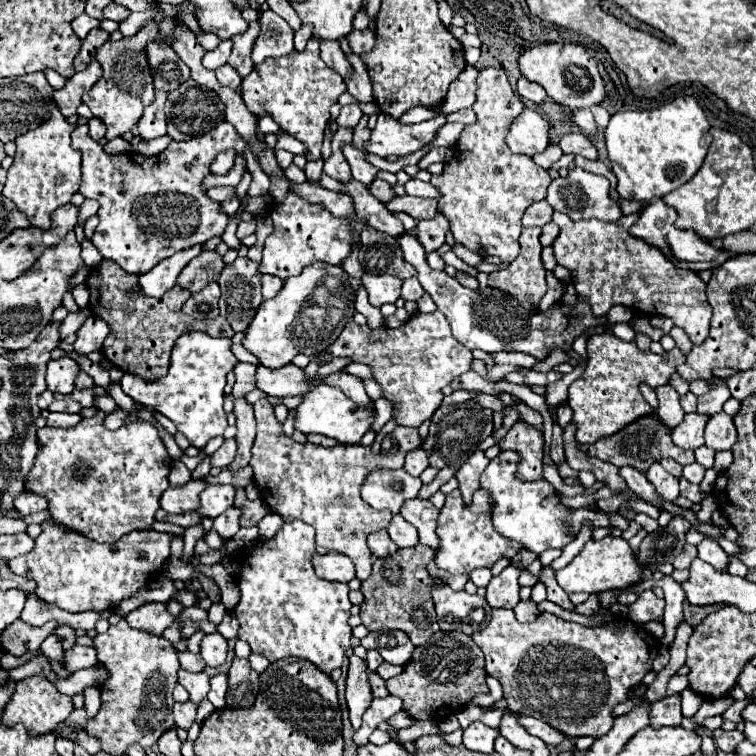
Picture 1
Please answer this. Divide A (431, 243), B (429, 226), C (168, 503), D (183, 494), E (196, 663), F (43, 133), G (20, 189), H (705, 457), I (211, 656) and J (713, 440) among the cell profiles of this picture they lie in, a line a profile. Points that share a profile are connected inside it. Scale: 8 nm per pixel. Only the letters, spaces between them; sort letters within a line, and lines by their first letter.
A B
C D
E
F G
H
I
J

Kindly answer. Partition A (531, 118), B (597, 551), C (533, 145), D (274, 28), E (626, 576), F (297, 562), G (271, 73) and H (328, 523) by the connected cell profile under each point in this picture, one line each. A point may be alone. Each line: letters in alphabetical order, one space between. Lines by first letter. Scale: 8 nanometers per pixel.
A C
B E
D
F
G
H

